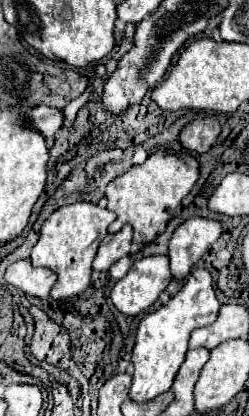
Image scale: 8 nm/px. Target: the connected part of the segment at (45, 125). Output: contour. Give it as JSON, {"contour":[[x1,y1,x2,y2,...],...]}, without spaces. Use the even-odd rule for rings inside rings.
{"contour":[[35,106,35,108,25,108,23,112,27,128,35,128,37,132,43,132,47,140,47,148,53,146,53,134,61,128,63,124,63,114,57,108,49,106]]}

